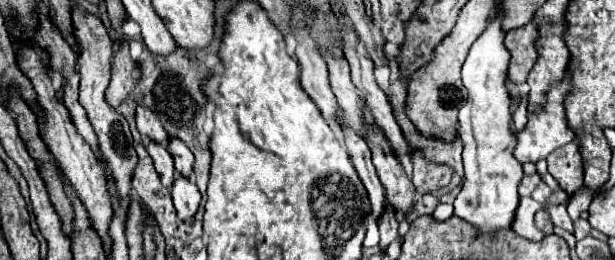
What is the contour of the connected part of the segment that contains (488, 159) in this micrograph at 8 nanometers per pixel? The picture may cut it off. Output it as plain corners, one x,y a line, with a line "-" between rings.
494,17
488,25
488,29
474,41
470,47
470,53
462,67
462,81
468,89
468,103
460,109
460,139
464,143
464,187
460,195
454,201
454,215
460,219
472,223
482,233
494,233
498,229
506,229
514,221
514,211
518,207
518,185
522,179
522,165
514,159
512,151
516,147
516,133
512,123
512,109
510,109
510,97
506,91
506,73
508,73
508,61
510,53
504,47
504,35
500,29
502,17

